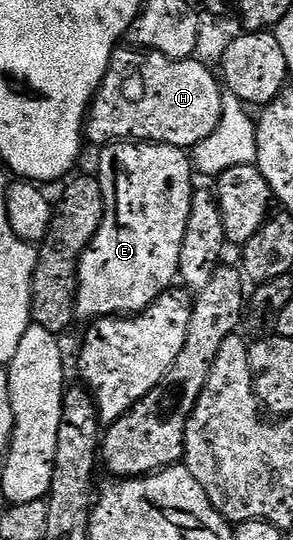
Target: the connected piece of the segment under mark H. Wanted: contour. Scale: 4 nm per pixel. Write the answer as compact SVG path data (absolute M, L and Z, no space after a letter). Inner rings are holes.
M142 48L123 49L116 49L107 75L91 100L85 123L85 138L88 143L96 142L96 147L102 148L113 142L134 140L187 150L201 144L201 140L213 136L217 124L221 124L225 90L212 67L211 71L205 63L198 62L198 57L195 56L170 58Z

